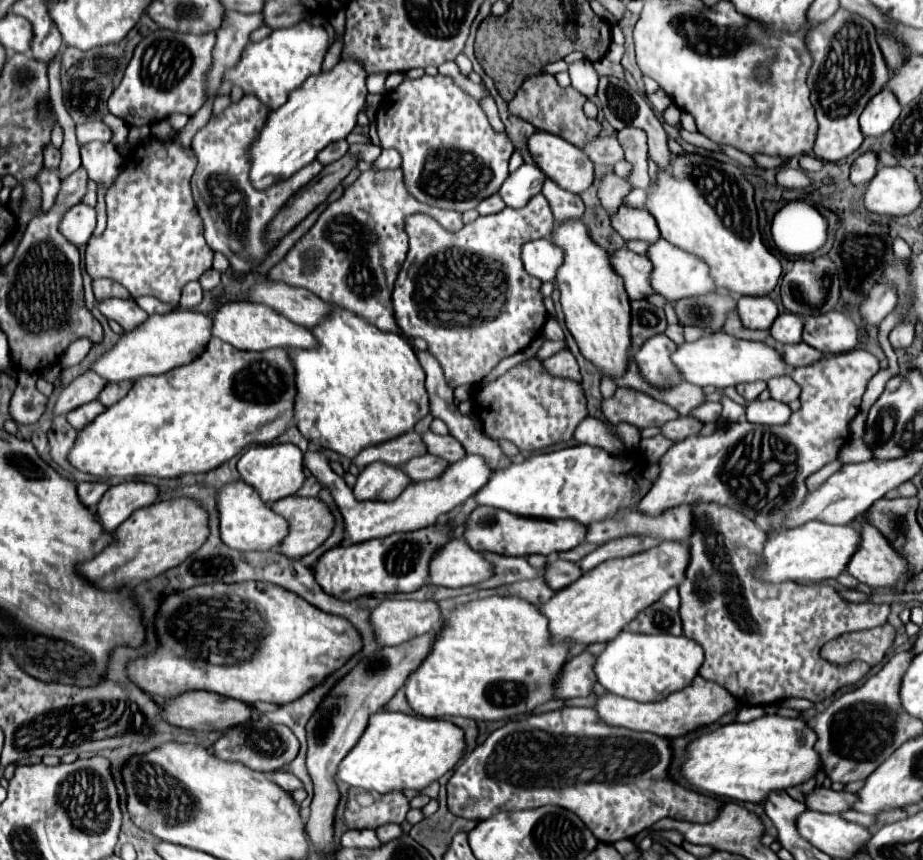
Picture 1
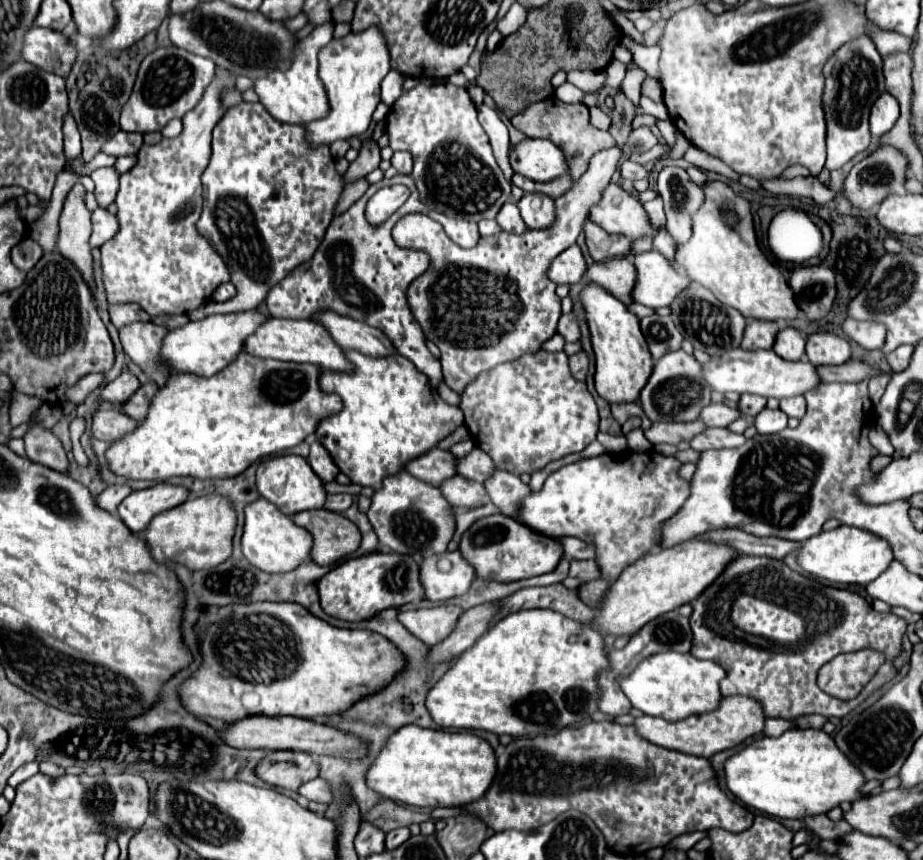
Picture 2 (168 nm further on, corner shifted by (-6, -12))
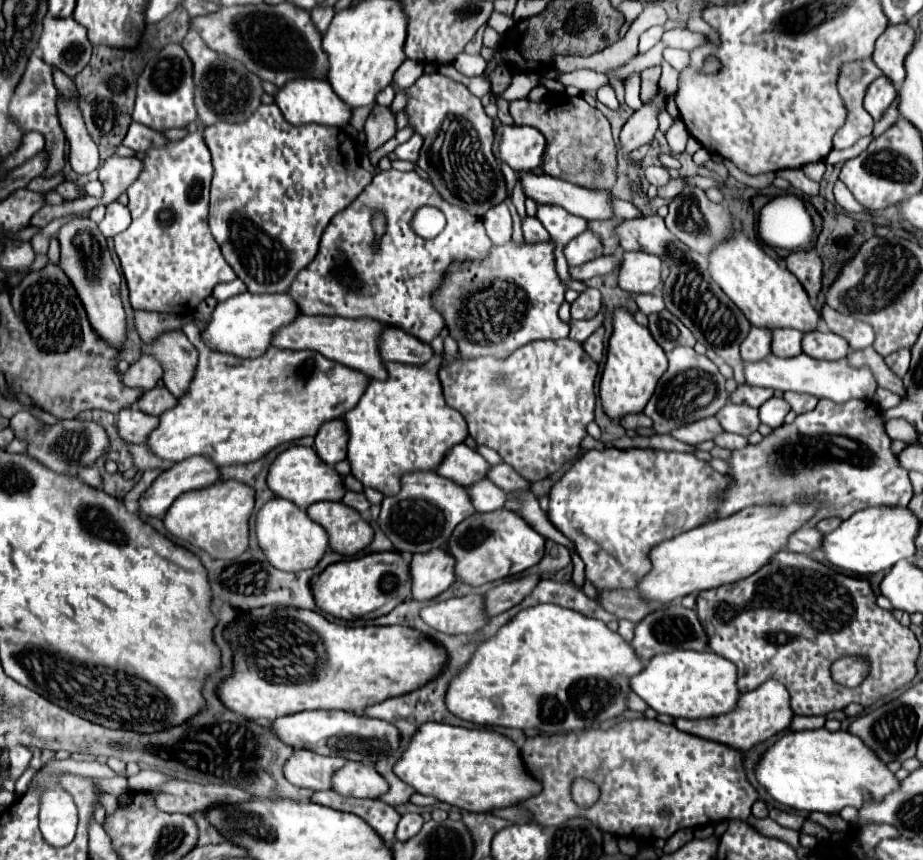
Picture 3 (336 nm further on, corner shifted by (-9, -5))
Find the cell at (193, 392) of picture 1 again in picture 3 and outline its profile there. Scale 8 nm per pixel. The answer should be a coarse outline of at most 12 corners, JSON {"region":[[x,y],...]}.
{"region":[[314,350],[200,352],[148,448],[248,464],[352,410],[370,378]]}

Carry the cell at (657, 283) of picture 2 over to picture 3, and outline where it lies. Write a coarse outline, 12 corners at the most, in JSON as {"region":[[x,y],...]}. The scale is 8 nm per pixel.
{"region":[[624,252],[618,286],[650,294],[662,262],[648,252]]}

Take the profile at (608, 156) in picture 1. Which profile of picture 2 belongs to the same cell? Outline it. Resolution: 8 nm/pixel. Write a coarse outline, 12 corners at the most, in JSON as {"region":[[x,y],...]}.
{"region":[[631,159],[621,163],[621,175],[635,181],[647,177],[639,163]]}

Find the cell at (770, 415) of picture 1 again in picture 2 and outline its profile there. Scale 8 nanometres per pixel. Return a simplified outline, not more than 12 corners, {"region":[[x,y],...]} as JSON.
{"region":[[763,409],[755,417],[761,435],[779,433],[787,427],[783,411]]}

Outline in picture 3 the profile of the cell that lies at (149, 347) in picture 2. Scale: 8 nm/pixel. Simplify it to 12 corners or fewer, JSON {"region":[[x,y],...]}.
{"region":[[182,330],[144,344],[164,368],[166,388],[180,398],[196,372],[198,350]]}

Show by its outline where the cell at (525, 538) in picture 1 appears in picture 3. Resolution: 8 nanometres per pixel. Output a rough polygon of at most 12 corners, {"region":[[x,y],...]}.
{"region":[[476,512],[446,552],[470,586],[520,574],[544,538],[520,514]]}

